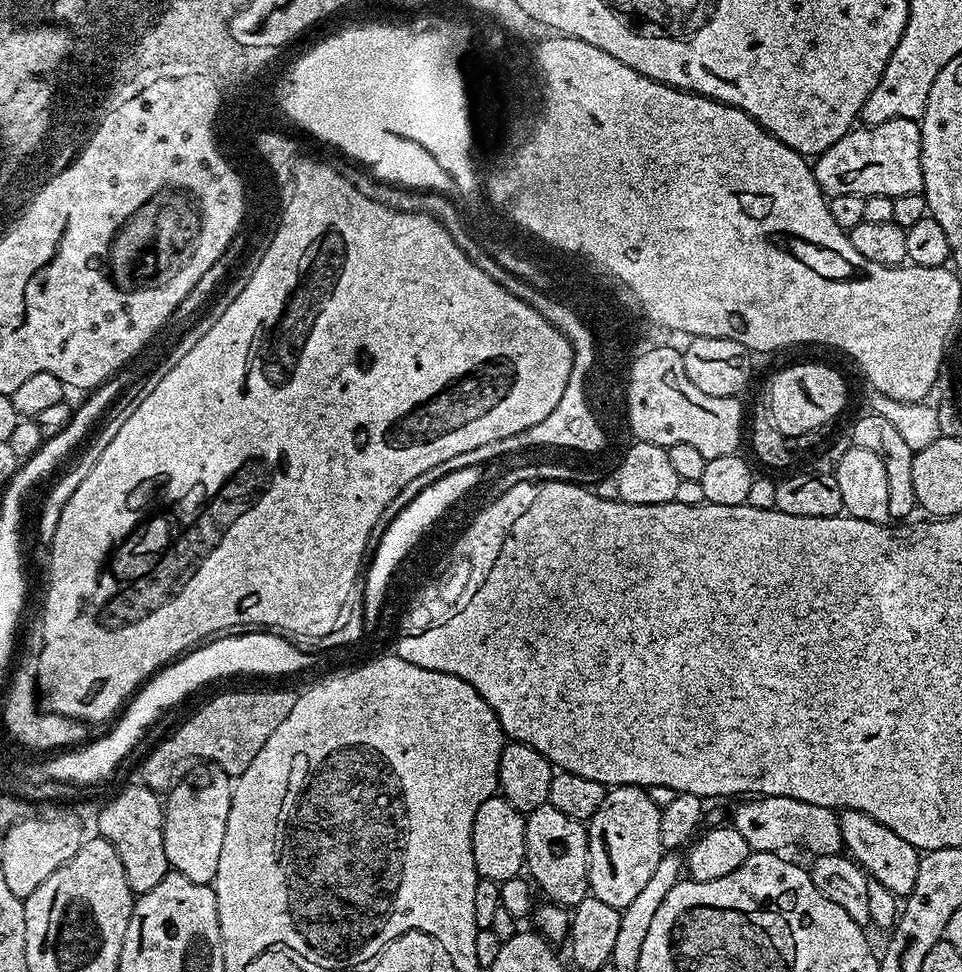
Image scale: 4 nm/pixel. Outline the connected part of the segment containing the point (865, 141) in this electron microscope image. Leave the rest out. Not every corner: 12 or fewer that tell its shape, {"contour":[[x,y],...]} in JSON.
{"contour":[[853,127],[814,160],[825,197],[920,192],[922,134]]}

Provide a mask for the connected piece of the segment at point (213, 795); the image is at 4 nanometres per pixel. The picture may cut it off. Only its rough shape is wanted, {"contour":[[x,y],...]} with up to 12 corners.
{"contour":[[200,766],[164,804],[166,858],[212,884],[233,785]]}

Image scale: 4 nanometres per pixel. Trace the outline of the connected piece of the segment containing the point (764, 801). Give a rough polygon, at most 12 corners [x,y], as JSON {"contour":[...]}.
{"contour":[[789,796],[748,798],[730,824],[751,851],[841,851],[840,817]]}

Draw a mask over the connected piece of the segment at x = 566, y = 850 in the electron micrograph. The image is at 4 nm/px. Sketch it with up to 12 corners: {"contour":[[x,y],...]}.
{"contour":[[550,803],[527,813],[526,872],[553,904],[590,894],[588,830]]}

